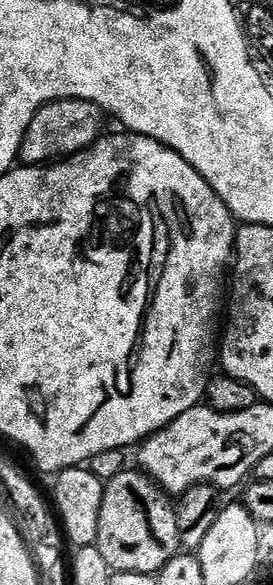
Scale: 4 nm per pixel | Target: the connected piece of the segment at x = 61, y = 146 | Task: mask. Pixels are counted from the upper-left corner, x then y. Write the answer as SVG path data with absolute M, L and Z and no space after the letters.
M55 100L45 108L39 108L22 138L19 163L24 166L47 166L67 160L100 139L100 120L102 121L100 109L81 100Z

